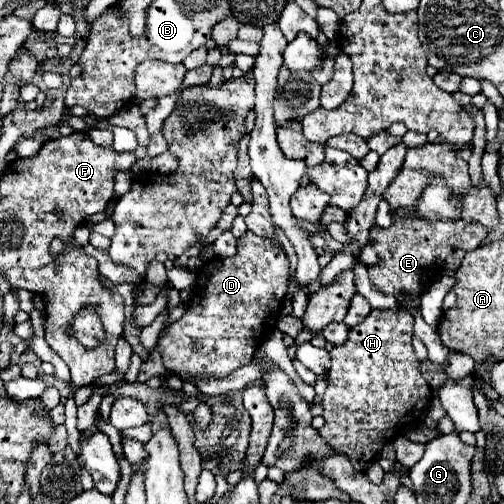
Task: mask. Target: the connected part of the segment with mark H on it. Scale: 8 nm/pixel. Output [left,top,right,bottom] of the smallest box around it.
[320,308,432,470]

